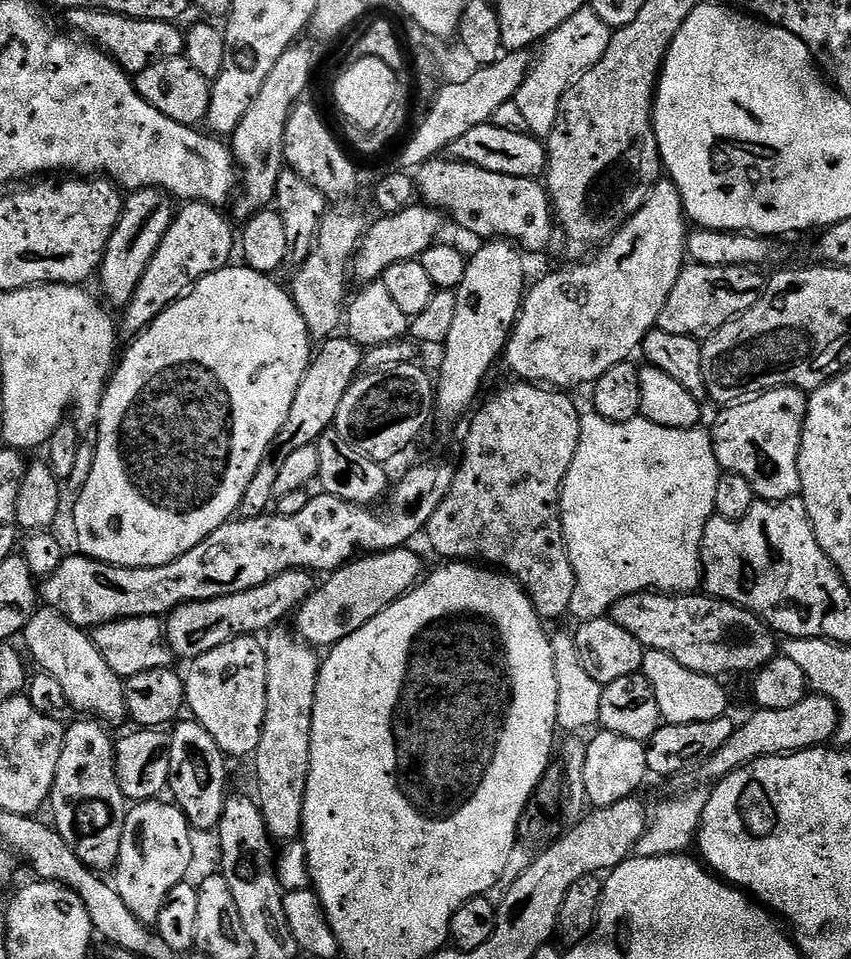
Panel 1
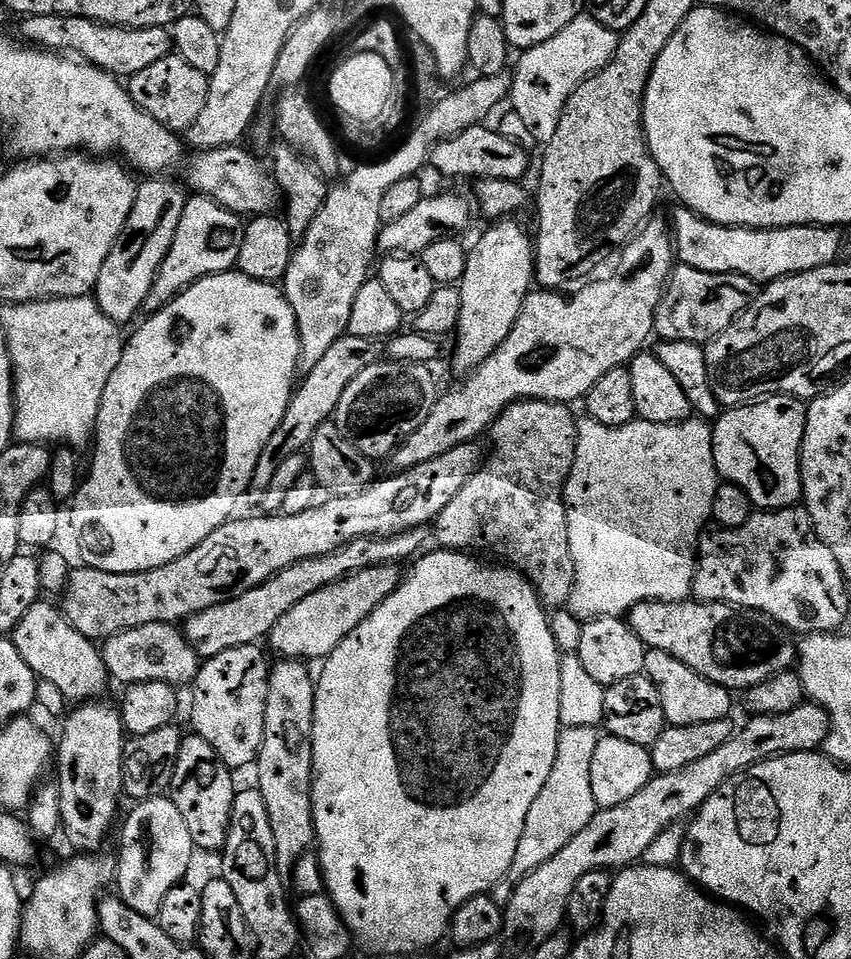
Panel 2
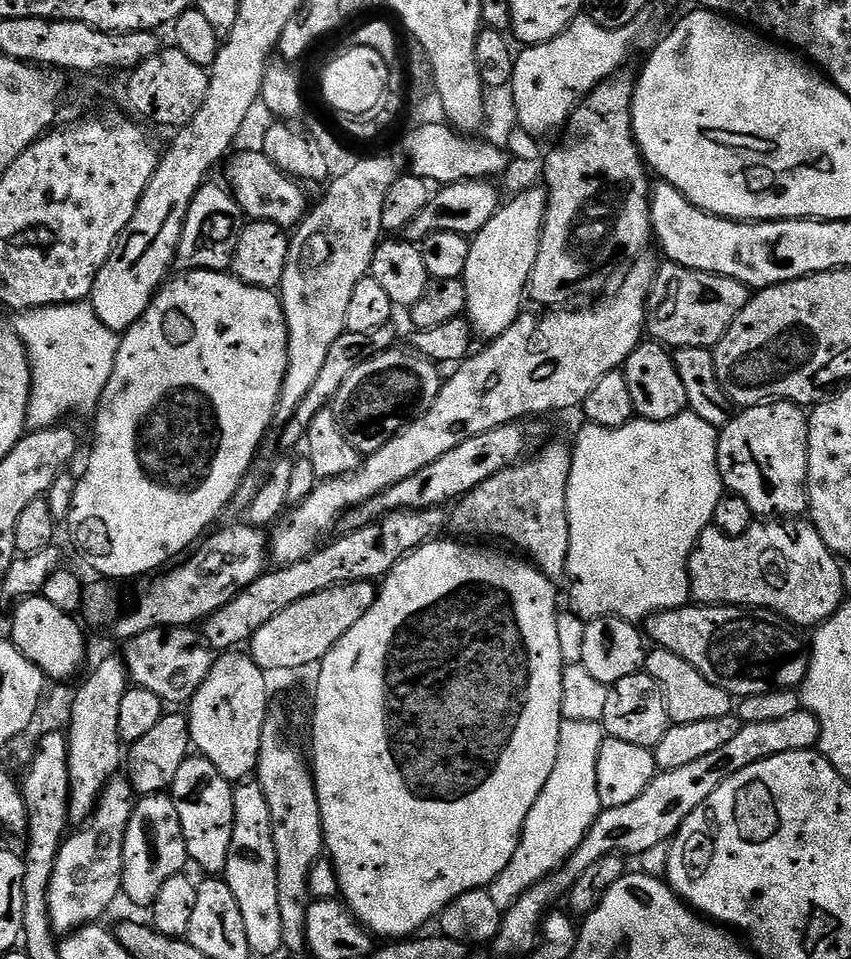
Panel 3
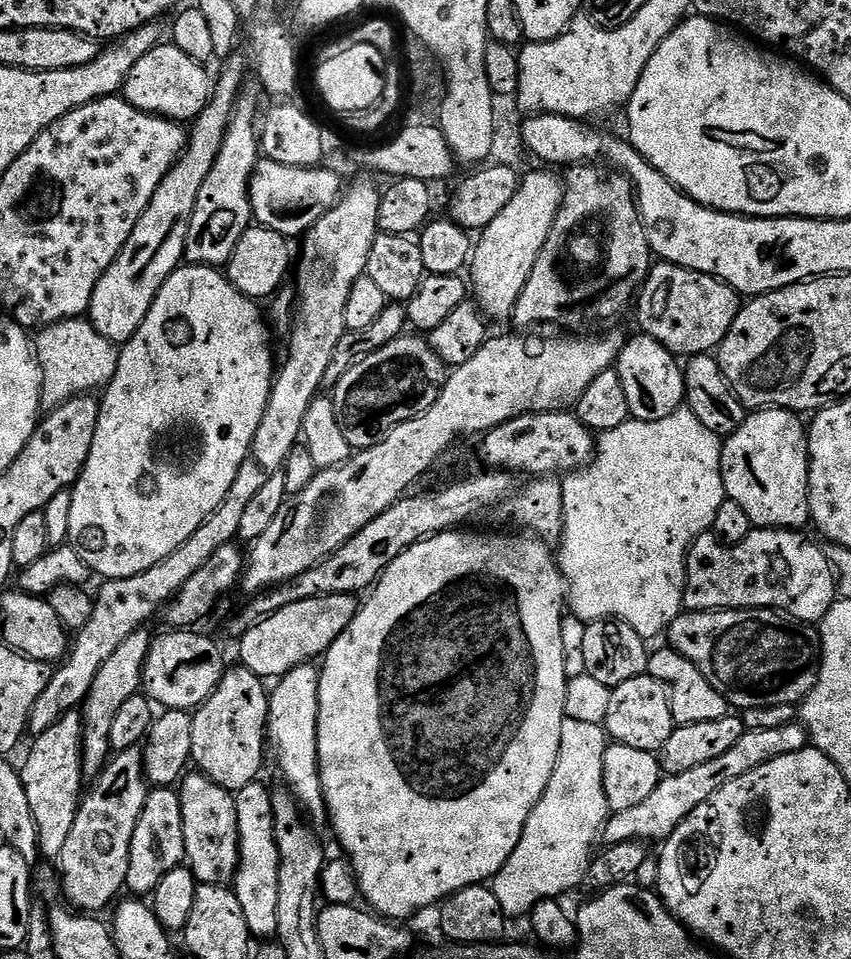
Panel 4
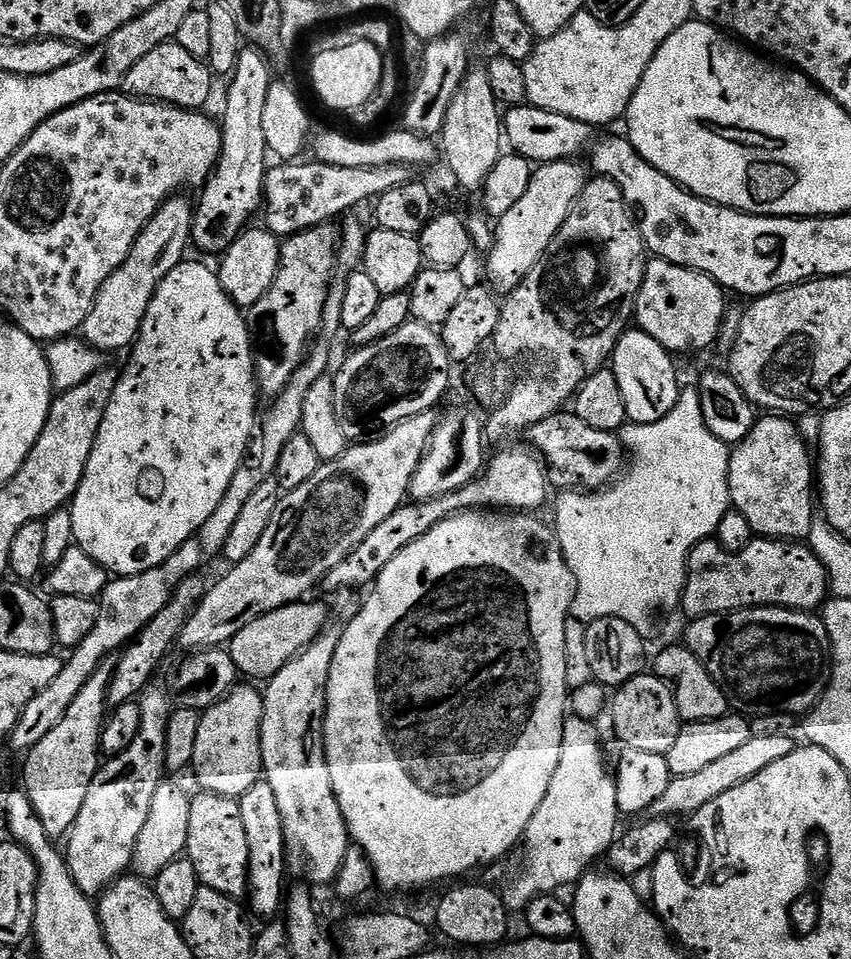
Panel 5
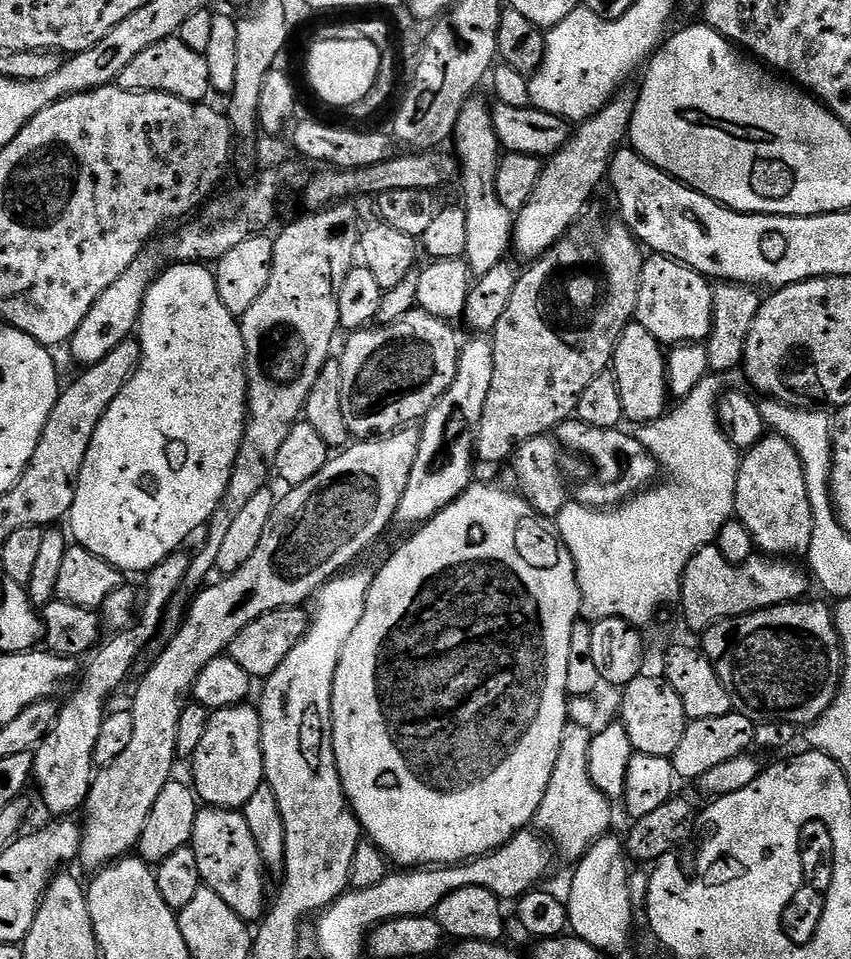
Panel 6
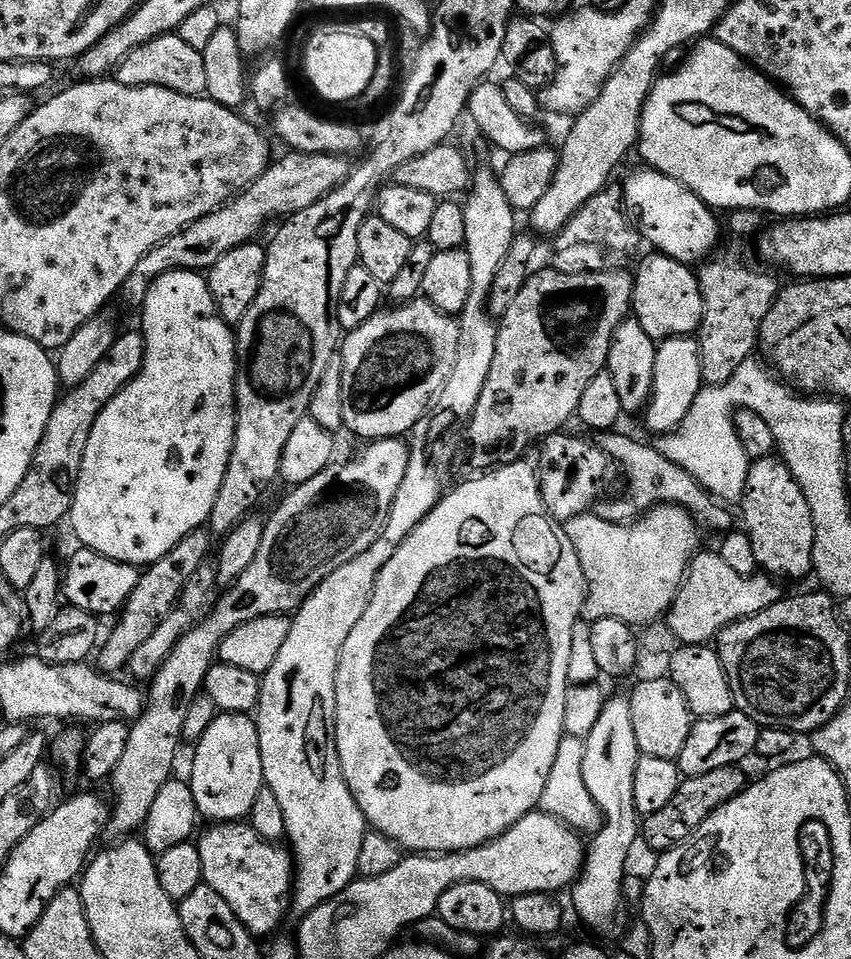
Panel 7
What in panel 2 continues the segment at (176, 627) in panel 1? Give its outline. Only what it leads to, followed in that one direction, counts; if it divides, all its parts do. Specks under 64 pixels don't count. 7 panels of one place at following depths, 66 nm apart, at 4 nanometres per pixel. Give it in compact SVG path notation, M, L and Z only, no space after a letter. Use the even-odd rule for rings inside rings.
M415 528L402 534L394 534L390 538L358 538L342 546L334 554L294 562L294 566L274 574L266 582L254 586L254 590L246 590L246 594L230 602L210 606L210 610L202 610L202 614L194 614L183 621L182 631L186 642L190 642L196 655L201 658L217 656L222 654L222 650L234 650L234 646L260 644L271 634L274 626L278 626L278 618L282 618L282 614L287 614L289 610L294 610L294 606L298 606L302 598L310 598L310 594L322 590L322 586L330 586L330 582L338 582L358 570L370 570L370 566L403 565L403 560L411 561L427 540L430 540L429 529Z

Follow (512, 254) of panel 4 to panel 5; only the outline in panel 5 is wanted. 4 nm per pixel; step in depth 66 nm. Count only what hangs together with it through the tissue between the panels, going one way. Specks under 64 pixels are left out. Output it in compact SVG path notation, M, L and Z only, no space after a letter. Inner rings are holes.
M575 159L559 160L539 165L526 186L526 194L511 210L506 210L494 224L492 247L486 253L488 259L488 276L491 287L500 294L511 294L530 270L544 256L544 251L554 242L554 234L566 222L574 202L588 185L589 173Z

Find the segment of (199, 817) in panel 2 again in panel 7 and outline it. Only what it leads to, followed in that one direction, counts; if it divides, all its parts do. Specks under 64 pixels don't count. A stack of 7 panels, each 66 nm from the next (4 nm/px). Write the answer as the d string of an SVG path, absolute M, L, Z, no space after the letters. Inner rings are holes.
M216 822L198 836L198 847L202 854L202 874L204 883L214 890L214 894L226 898L226 906L234 910L238 922L257 938L268 936L290 912L290 900L294 887L294 857L287 847L271 840L264 840L252 829L248 822Z

